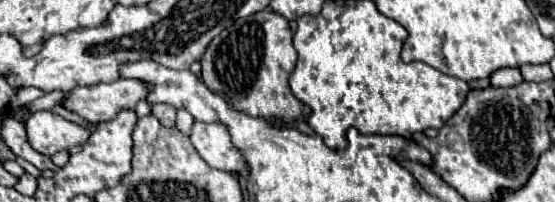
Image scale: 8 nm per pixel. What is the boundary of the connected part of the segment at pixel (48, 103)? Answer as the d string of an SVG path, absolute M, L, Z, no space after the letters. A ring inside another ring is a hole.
M53 91L31 103L28 103L25 105L25 109L32 114L40 110L51 110L64 98L64 96L65 92L63 91Z

